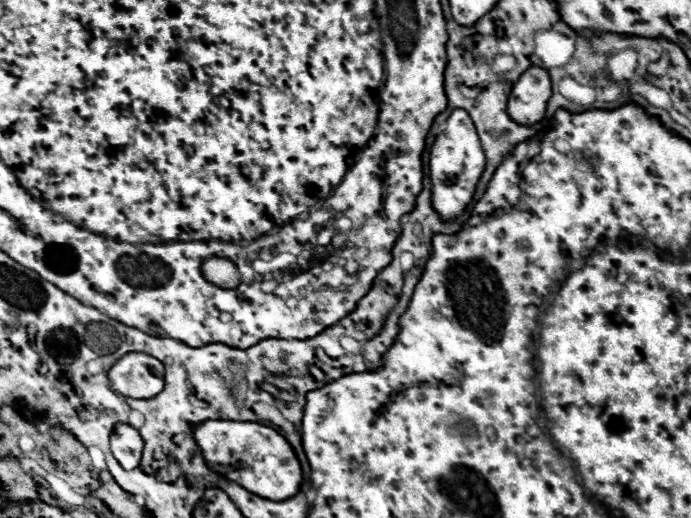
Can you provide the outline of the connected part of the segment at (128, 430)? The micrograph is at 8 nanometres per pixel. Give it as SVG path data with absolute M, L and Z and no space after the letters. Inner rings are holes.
M116 424L110 436L110 448L114 458L124 470L134 470L140 464L144 440L140 432L130 424Z

